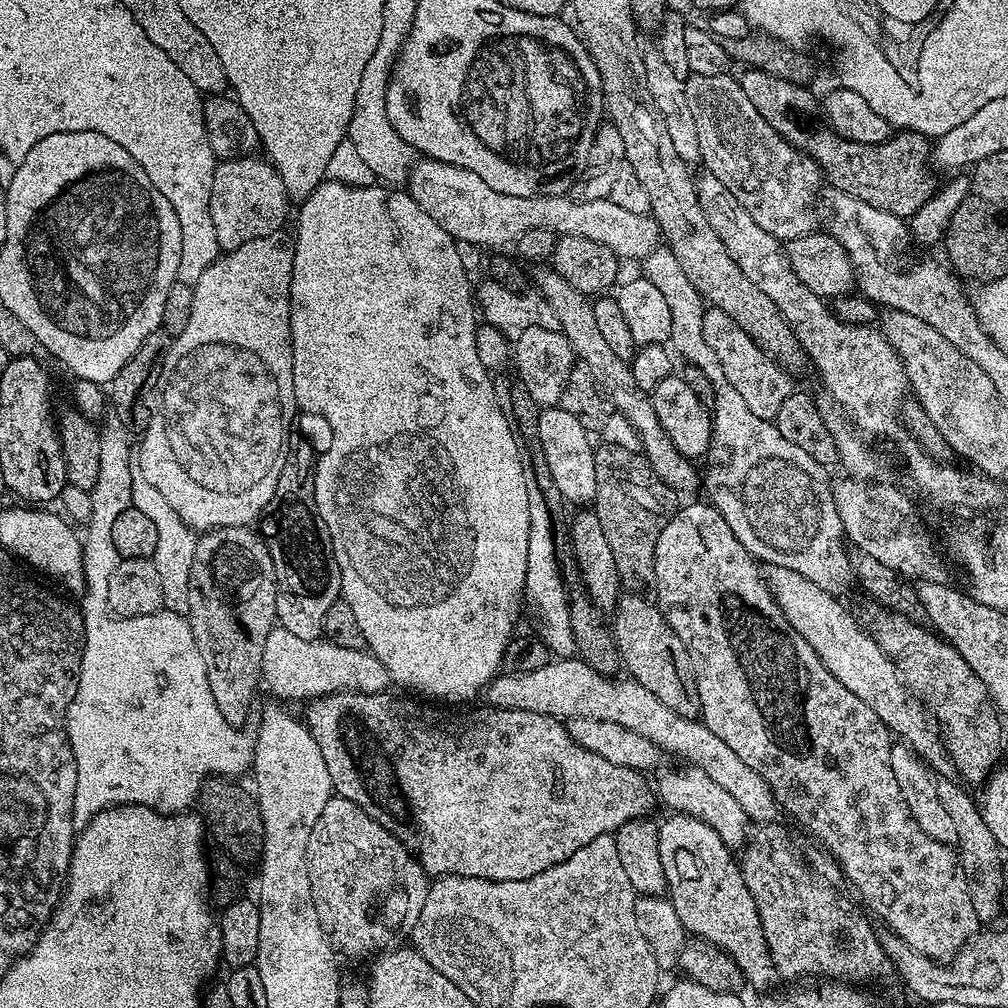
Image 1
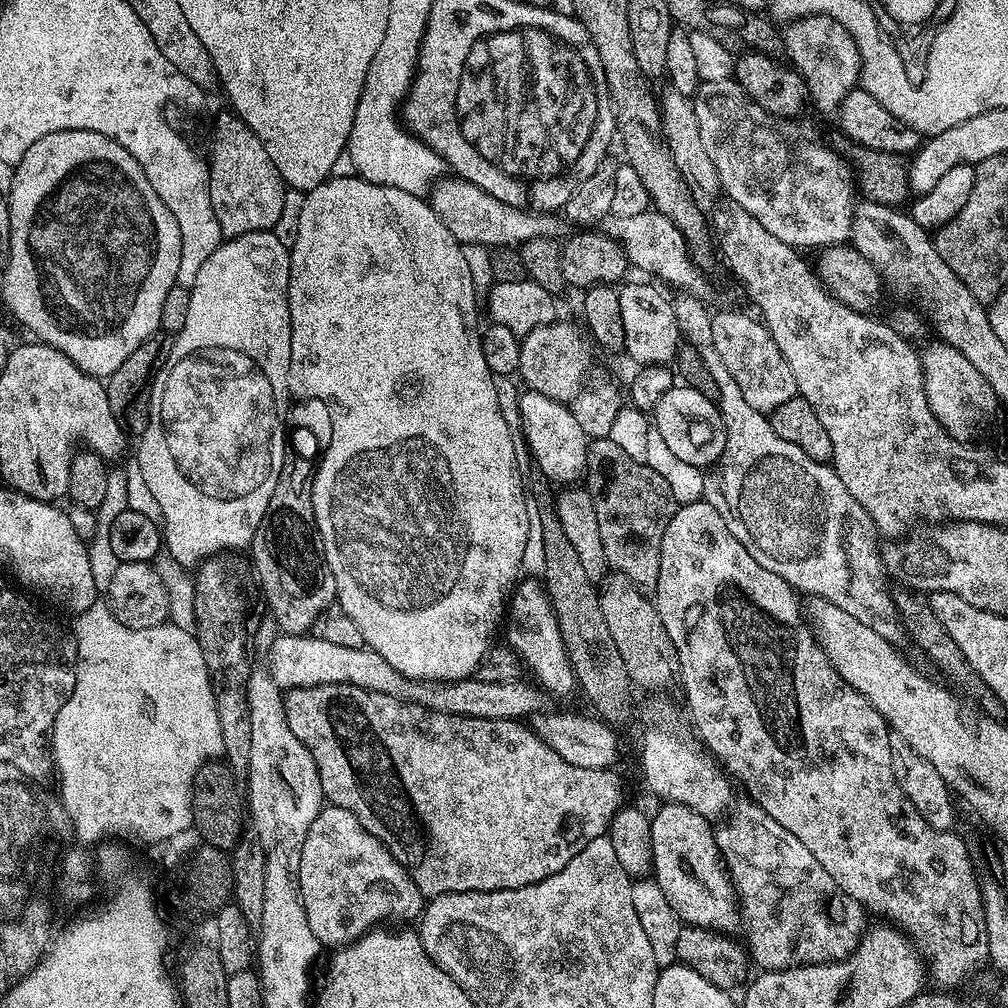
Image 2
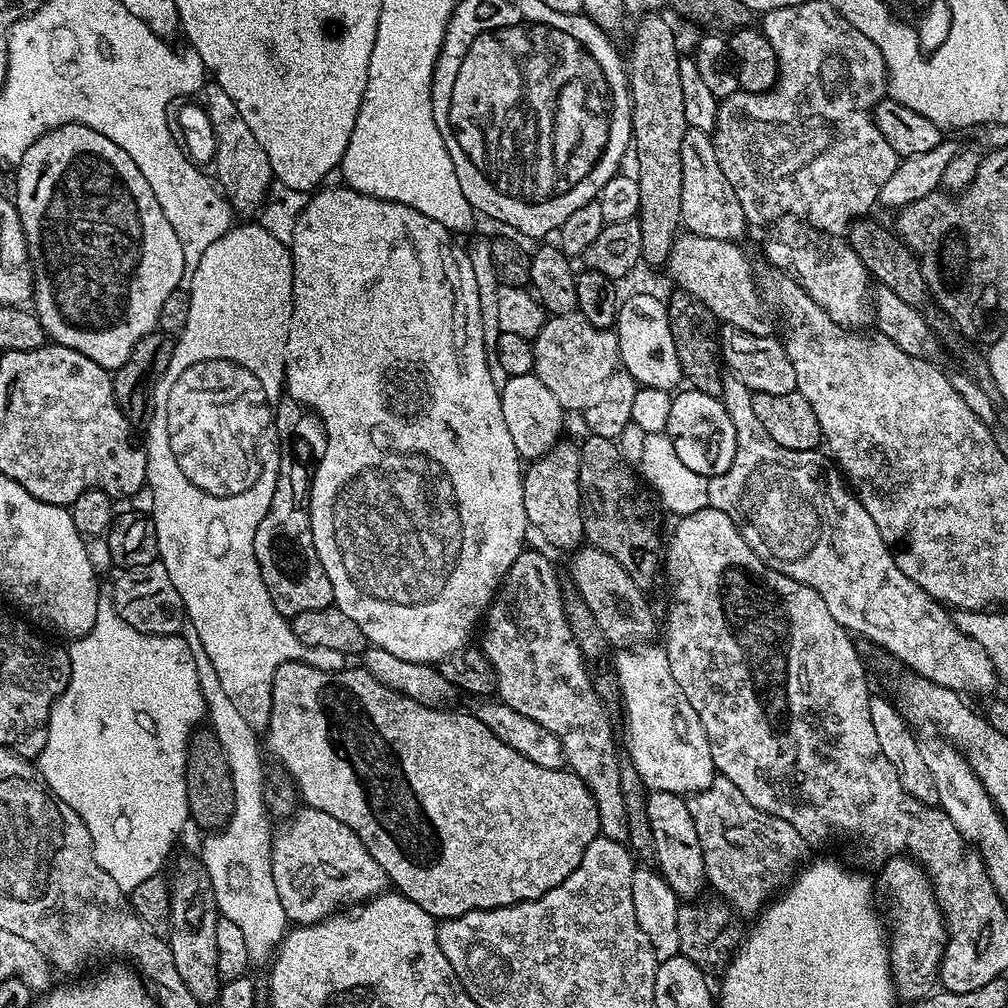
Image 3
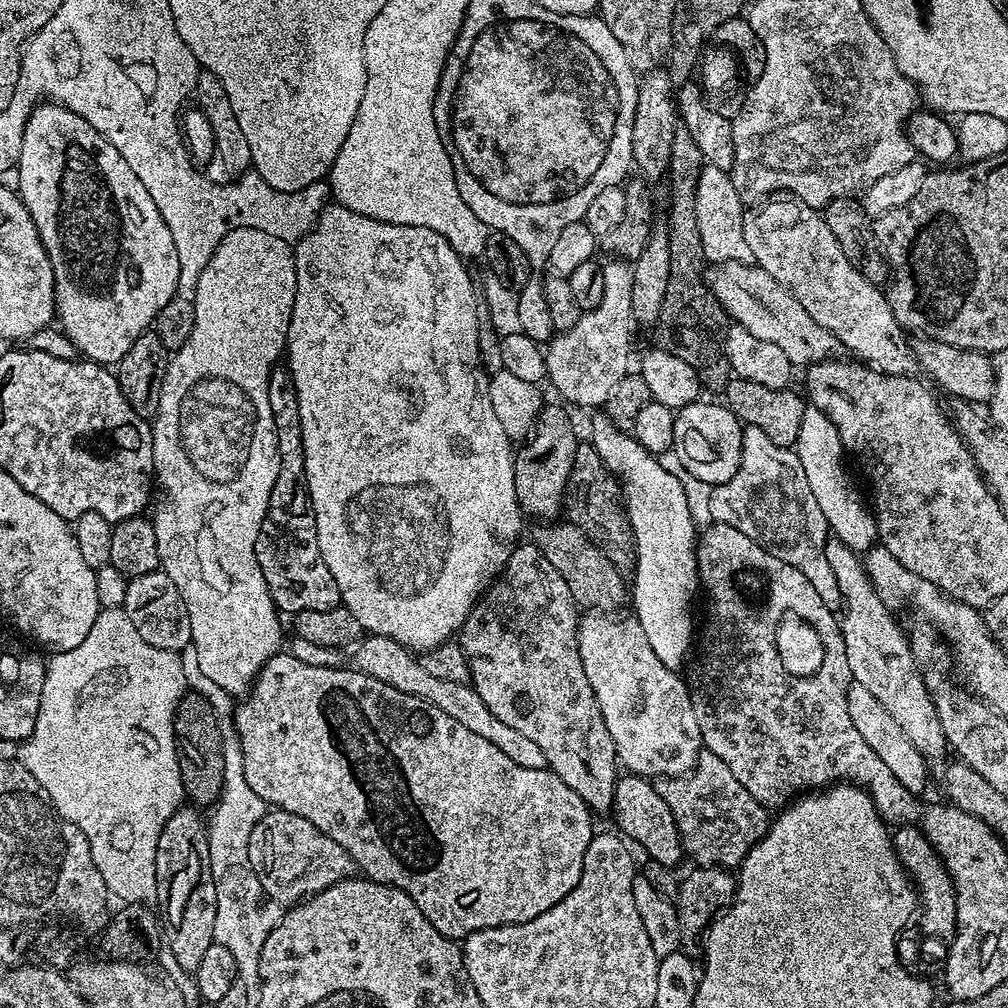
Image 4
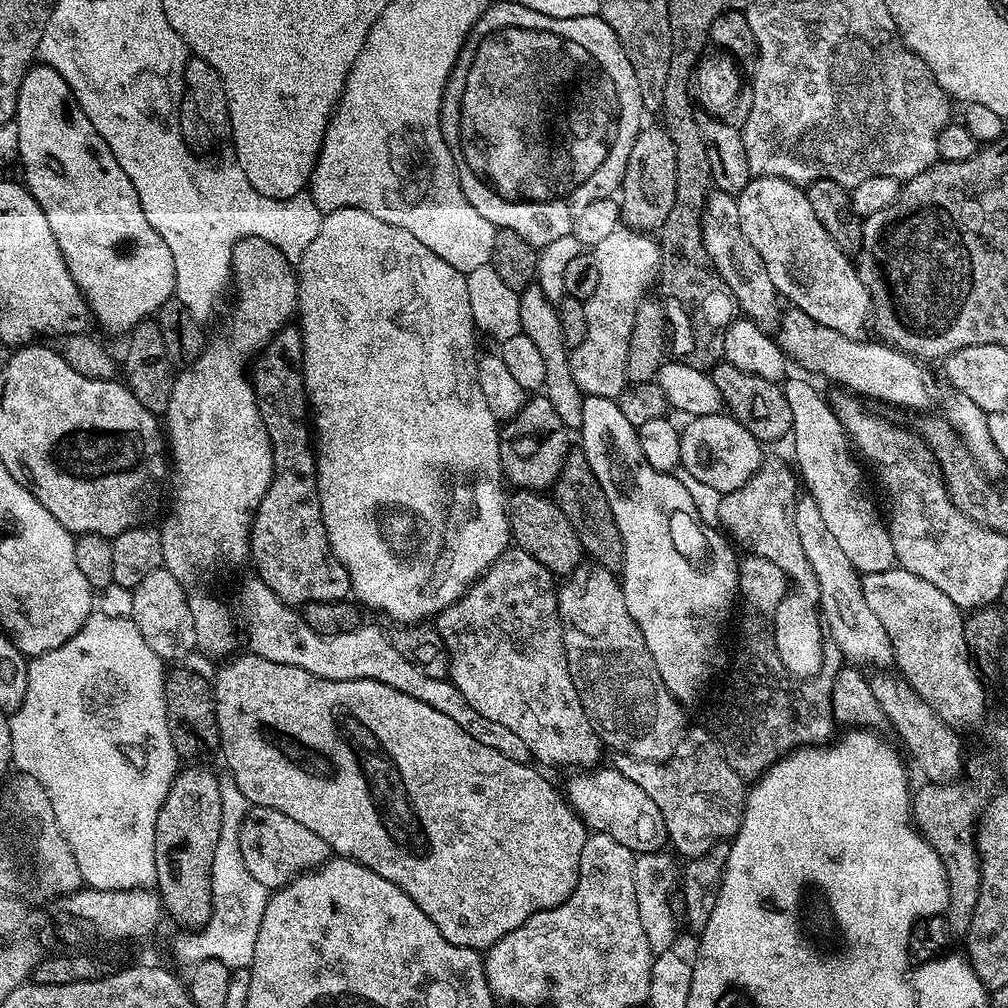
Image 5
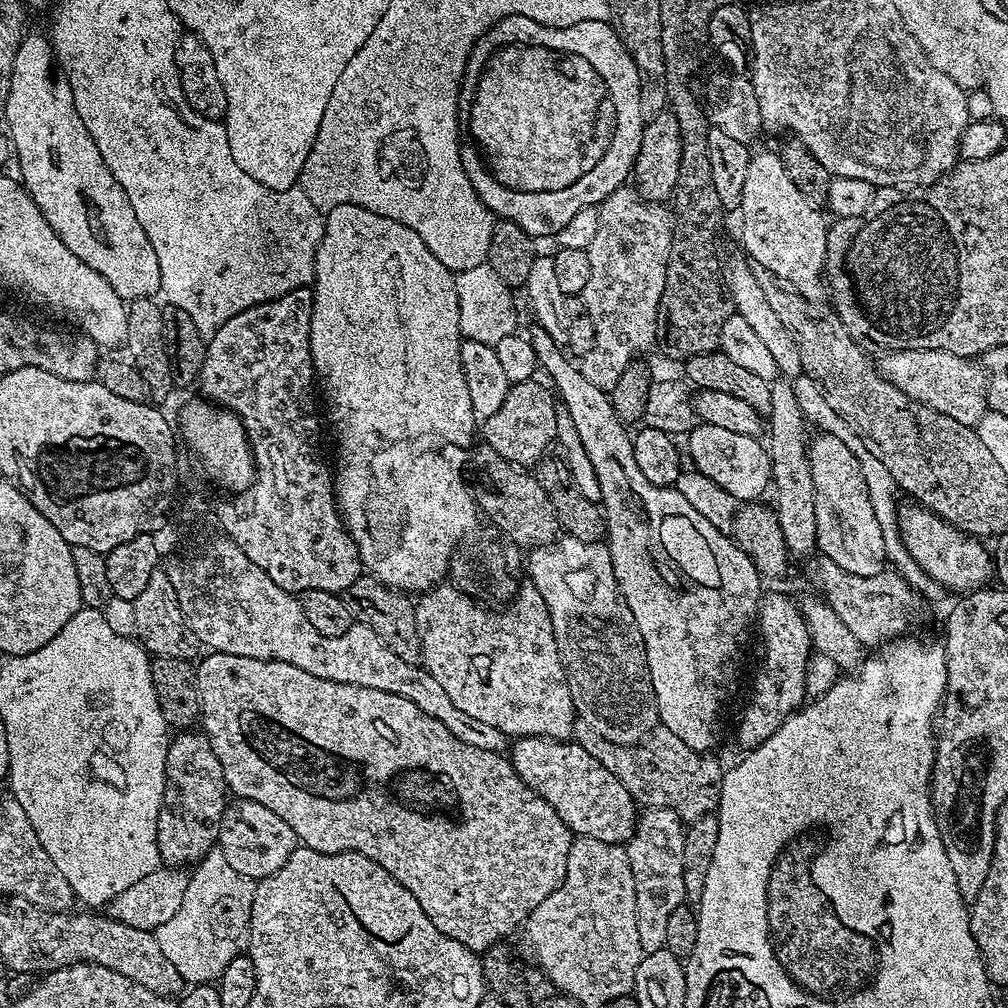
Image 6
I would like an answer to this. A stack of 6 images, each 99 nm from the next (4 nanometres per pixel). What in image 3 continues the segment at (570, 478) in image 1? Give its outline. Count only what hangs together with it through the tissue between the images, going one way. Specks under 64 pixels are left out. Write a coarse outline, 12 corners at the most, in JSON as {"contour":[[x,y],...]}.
{"contour":[[532,372],[507,377],[502,418],[525,461],[562,439],[566,409]]}

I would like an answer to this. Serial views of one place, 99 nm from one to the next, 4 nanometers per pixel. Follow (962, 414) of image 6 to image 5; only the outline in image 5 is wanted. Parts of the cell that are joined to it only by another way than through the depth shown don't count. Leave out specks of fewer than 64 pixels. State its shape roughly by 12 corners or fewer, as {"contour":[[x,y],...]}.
{"contour":[[797,308],[786,356],[851,393],[906,408],[935,401],[929,367],[847,338]]}

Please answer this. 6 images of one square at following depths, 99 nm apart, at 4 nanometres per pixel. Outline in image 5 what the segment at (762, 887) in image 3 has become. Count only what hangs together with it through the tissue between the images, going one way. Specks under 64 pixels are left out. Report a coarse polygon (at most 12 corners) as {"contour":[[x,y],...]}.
{"contour":[[700,728],[669,760],[615,753],[681,857],[740,828],[745,781]]}

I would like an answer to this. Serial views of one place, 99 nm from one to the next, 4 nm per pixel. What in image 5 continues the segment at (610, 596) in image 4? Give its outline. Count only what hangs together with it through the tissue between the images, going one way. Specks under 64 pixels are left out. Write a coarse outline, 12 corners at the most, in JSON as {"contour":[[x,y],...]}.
{"contour":[[544,492],[508,496],[511,543],[557,577],[586,553]]}

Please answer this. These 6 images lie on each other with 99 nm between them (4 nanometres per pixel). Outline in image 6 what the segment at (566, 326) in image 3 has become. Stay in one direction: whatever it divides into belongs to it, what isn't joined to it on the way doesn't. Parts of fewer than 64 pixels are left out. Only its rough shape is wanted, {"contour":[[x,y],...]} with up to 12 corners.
{"contour":[[635,187],[598,205],[582,300],[611,393],[656,340],[674,216]]}

